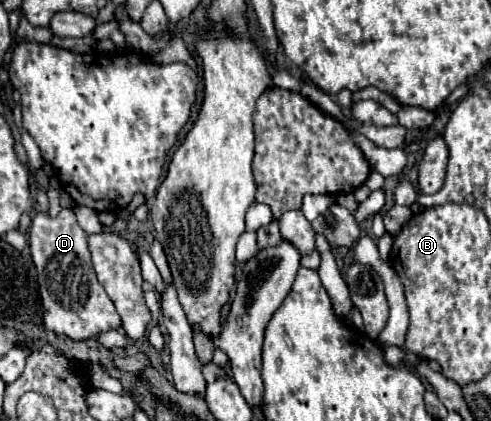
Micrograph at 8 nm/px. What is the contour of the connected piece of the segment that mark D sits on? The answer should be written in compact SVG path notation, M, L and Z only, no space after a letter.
M62 209L58 217L50 217L48 213L36 213L28 231L28 247L30 247L34 267L38 271L38 285L40 285L46 329L60 335L68 335L70 339L90 339L102 331L120 327L120 315L116 313L114 303L110 301L104 287L98 283L94 275L90 249L88 249L88 233L78 225L72 209Z

